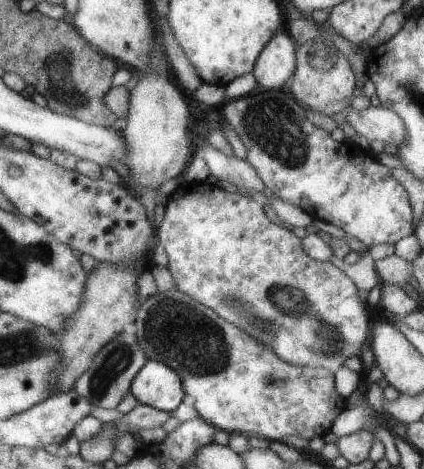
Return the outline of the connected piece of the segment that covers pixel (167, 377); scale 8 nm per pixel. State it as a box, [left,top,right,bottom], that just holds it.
[128,359,185,412]

